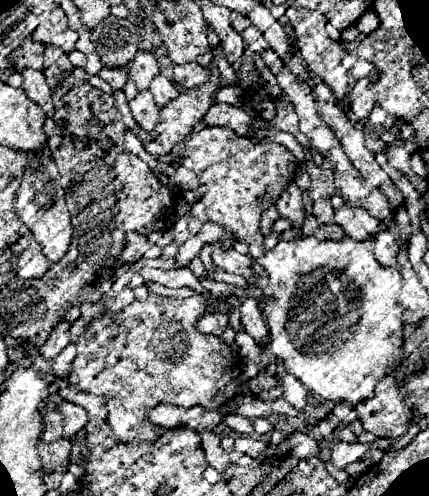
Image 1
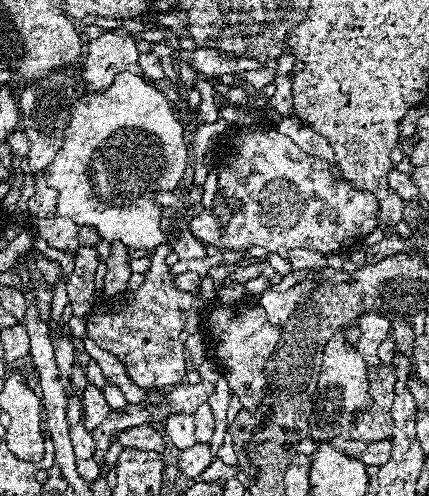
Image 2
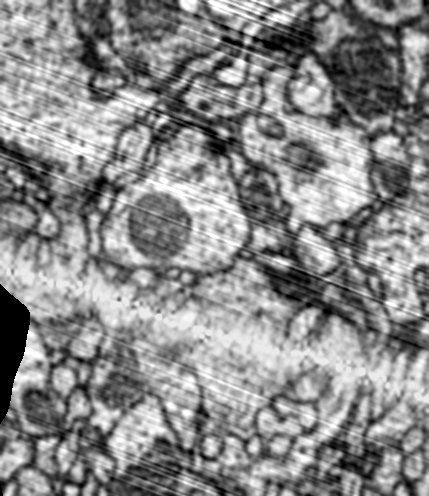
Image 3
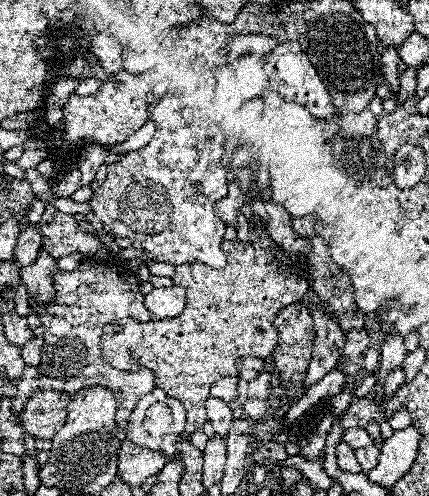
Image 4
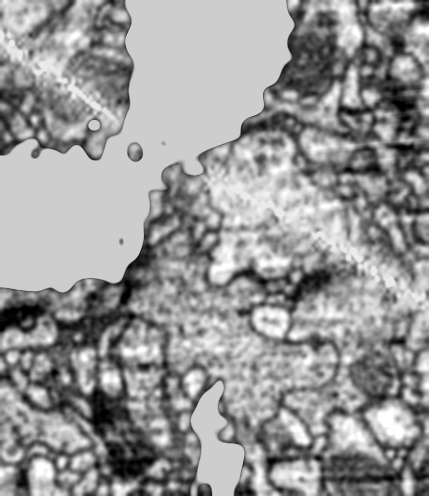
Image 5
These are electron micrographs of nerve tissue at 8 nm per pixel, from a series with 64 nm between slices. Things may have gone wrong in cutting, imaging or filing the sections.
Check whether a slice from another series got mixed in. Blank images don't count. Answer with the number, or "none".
none

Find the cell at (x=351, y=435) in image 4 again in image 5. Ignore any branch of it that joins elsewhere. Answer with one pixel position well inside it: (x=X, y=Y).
(x=81, y=461)

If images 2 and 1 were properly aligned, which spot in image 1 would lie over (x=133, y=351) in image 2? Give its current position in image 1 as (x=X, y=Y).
(x=243, y=147)

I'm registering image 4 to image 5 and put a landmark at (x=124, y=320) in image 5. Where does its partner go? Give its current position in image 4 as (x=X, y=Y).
(x=310, y=300)

